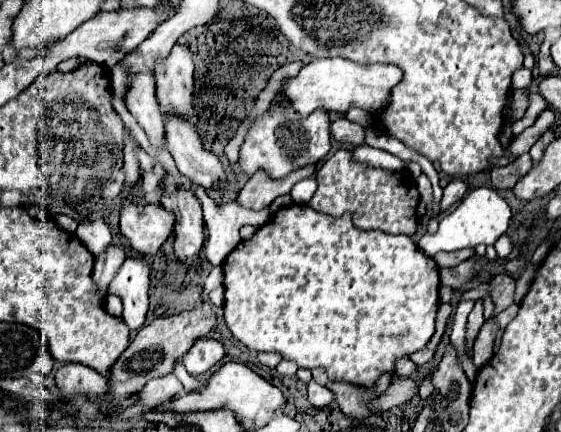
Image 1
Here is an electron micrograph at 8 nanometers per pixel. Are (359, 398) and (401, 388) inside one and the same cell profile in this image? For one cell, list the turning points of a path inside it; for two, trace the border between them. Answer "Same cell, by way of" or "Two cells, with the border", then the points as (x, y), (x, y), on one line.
Two cells, with the border (381, 412), (380, 410), (370, 409), (369, 404), (373, 400), (378, 400), (385, 395), (393, 378)

